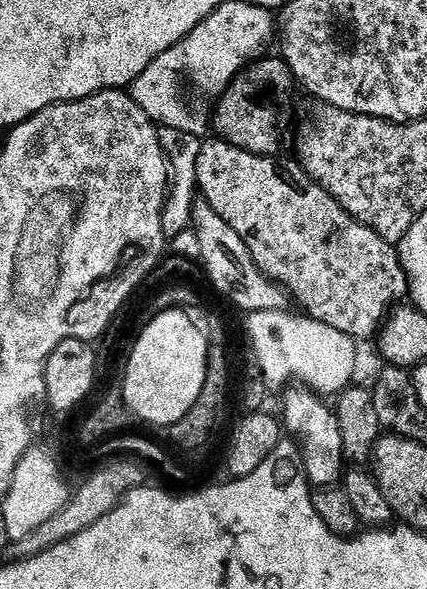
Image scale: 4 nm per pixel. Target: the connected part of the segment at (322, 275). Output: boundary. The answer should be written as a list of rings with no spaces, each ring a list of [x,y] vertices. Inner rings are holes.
[[[217,138],[207,139],[196,162],[197,191],[210,203],[212,210],[216,210],[216,214],[220,214],[220,218],[224,218],[224,222],[244,238],[260,271],[275,284],[281,284],[290,293],[293,303],[302,307],[299,309],[305,315],[355,338],[374,336],[395,305],[408,296],[397,247],[380,238],[376,230],[347,214],[340,202],[329,196],[305,172],[293,172],[280,161],[272,156],[248,154],[248,150],[240,150]]]

